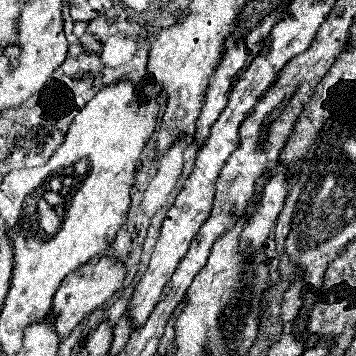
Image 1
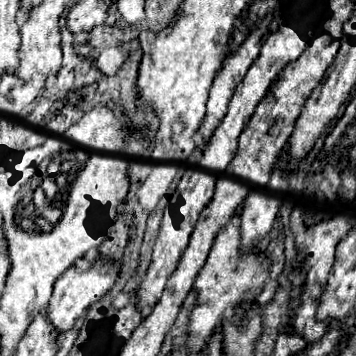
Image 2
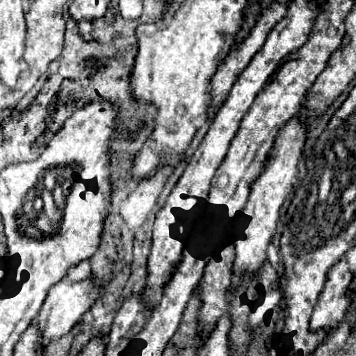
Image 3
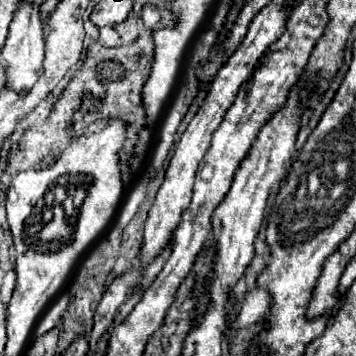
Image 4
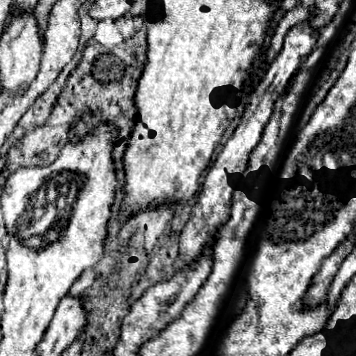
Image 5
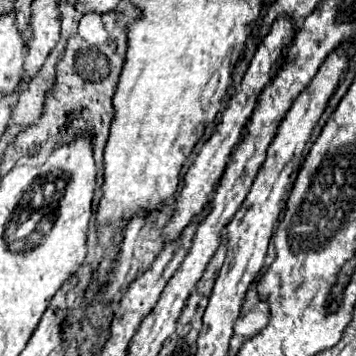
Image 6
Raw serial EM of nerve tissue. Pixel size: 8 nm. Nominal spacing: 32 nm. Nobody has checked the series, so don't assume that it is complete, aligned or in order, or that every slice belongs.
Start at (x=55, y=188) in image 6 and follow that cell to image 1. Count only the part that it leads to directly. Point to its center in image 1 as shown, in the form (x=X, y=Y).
(x=62, y=211)

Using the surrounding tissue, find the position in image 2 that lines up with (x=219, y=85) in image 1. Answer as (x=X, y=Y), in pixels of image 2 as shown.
(x=217, y=92)

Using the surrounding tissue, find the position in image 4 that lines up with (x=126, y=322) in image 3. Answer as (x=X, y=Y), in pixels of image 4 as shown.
(x=108, y=313)

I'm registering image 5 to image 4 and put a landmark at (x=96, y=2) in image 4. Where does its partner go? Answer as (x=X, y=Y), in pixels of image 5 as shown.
(x=93, y=0)

